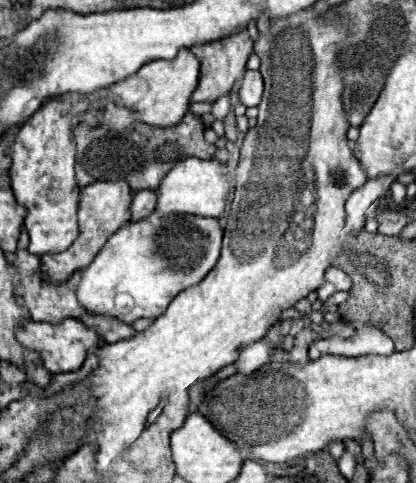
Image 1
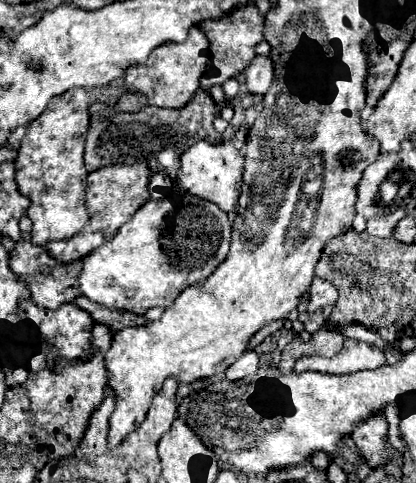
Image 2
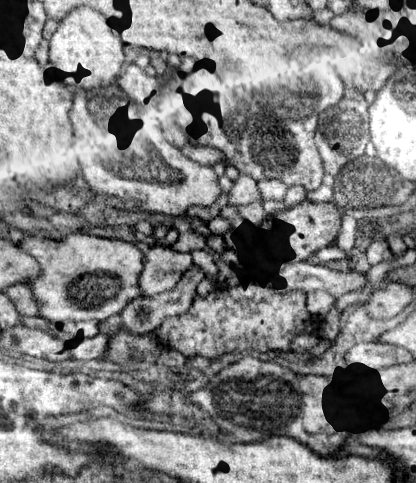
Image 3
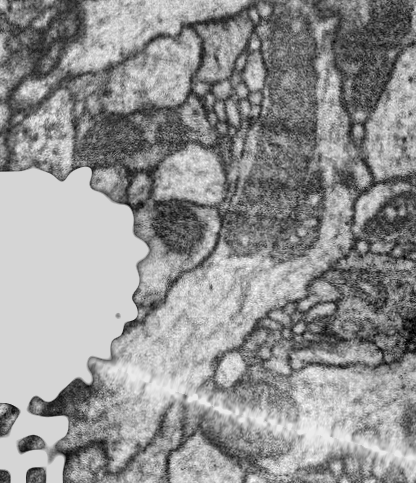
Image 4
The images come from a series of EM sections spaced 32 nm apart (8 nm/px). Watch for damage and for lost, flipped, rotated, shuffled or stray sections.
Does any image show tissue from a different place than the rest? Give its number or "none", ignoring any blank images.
3

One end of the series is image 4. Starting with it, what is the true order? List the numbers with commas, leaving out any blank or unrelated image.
4, 1, 2

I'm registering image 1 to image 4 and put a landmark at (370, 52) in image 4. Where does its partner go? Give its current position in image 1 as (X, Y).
(368, 64)

